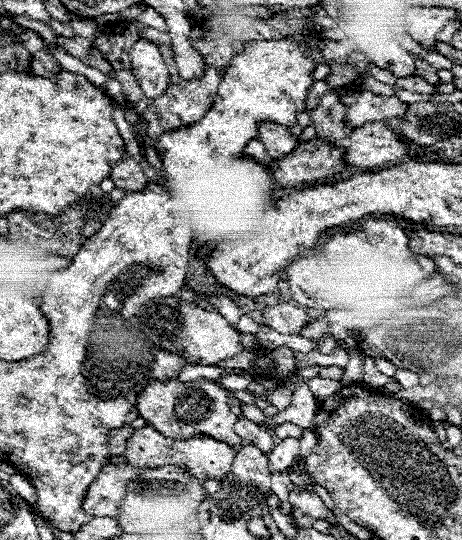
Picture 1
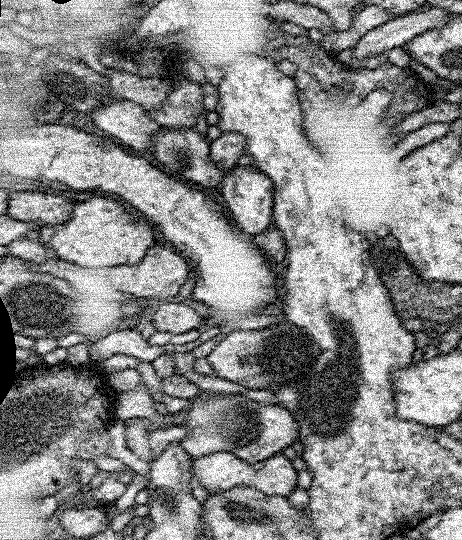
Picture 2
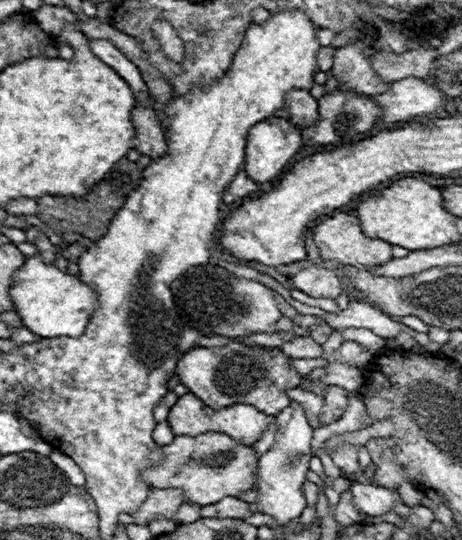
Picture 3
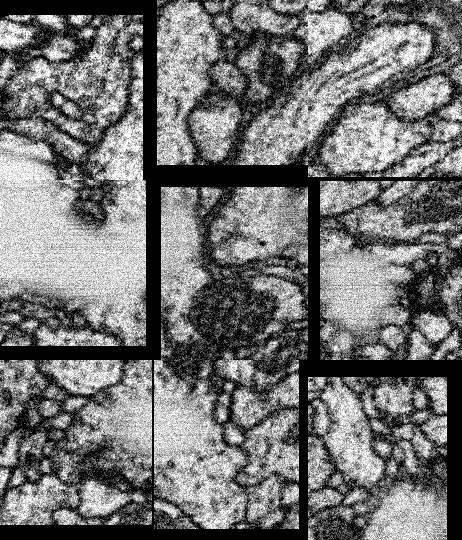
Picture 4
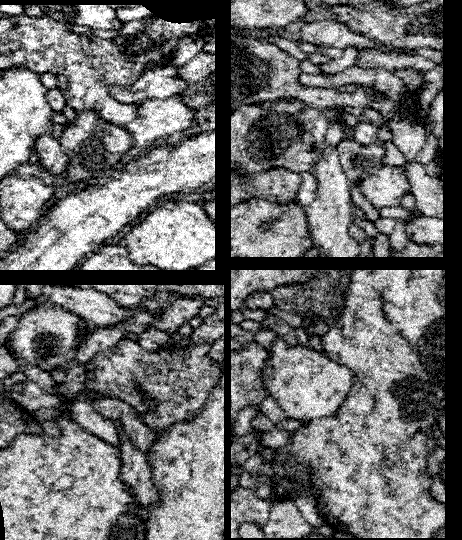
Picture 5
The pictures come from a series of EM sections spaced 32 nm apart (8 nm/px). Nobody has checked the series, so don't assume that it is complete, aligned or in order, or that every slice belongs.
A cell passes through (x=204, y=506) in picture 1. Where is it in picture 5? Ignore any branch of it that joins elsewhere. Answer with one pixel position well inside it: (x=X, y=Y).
(x=328, y=218)

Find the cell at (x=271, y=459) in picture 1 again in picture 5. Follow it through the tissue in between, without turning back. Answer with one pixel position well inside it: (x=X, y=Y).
(x=366, y=134)

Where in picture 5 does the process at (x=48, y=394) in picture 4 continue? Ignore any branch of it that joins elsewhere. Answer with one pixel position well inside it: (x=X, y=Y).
(x=271, y=408)

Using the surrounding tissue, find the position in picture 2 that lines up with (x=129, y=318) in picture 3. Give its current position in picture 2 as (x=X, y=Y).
(x=353, y=391)

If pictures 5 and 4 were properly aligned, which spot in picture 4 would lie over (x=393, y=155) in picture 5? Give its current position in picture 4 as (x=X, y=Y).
(x=423, y=346)

